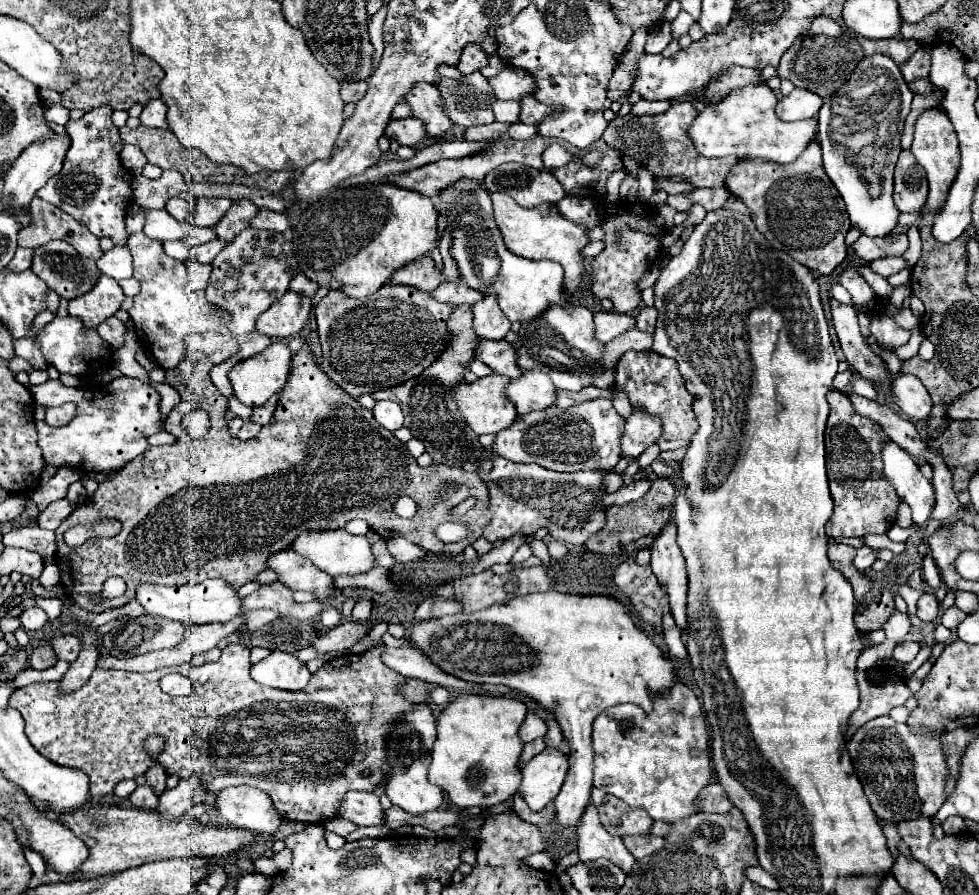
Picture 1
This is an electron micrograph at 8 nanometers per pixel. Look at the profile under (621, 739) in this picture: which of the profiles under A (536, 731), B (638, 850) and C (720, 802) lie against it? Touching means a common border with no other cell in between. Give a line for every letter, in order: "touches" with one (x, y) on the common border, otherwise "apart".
A: apart
B: touches (635, 834)
C: touches (698, 794)

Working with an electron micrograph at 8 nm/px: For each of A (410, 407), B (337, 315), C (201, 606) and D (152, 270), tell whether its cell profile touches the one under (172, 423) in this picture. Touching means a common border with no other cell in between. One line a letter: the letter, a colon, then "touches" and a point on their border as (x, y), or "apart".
A: touches (448, 465)
B: touches (335, 381)
C: touches (184, 583)
D: touches (178, 366)

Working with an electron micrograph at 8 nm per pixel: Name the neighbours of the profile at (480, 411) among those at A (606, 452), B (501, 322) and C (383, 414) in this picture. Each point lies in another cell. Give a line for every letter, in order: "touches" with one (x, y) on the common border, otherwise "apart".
A: touches (508, 426)
B: apart
C: apart

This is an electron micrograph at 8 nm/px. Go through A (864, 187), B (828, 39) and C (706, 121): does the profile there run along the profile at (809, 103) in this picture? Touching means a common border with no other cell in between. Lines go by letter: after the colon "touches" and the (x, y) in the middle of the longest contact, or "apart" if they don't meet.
A: touches (820, 107)
B: touches (810, 91)
C: touches (790, 121)

